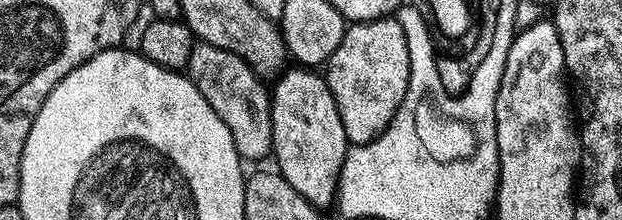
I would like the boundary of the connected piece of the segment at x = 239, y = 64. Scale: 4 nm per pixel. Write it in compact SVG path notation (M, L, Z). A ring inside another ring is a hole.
M196 41L191 47L191 58L185 67L191 82L209 100L209 108L221 116L221 120L229 128L229 136L233 136L233 144L237 148L240 159L263 158L272 153L271 137L273 136L273 120L271 119L271 96L264 79L241 60L233 52L225 52L225 48L217 48L208 42Z

